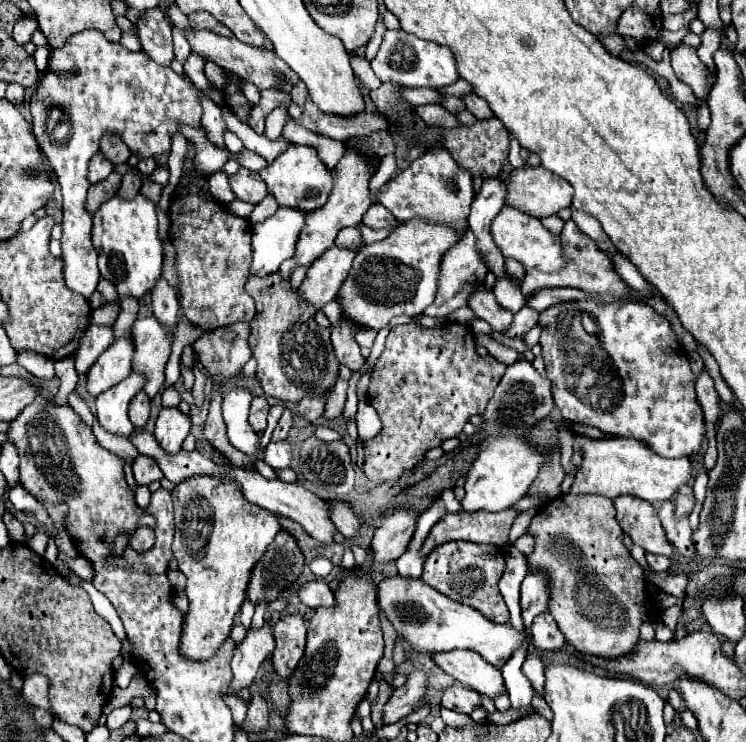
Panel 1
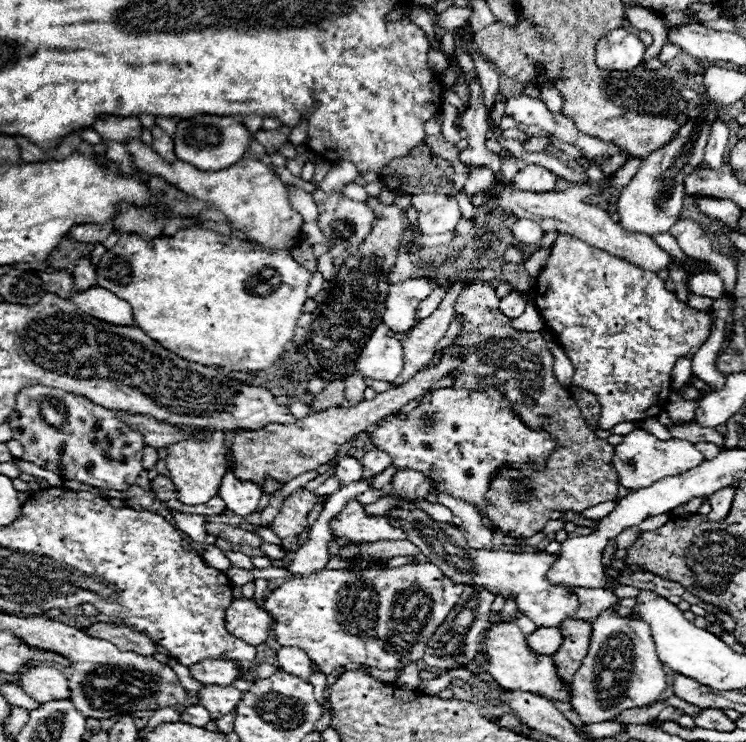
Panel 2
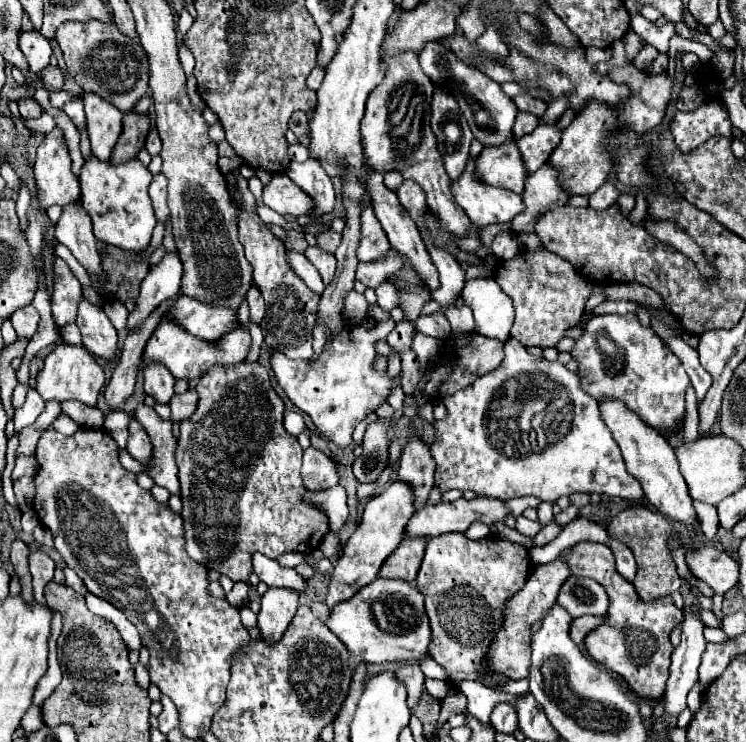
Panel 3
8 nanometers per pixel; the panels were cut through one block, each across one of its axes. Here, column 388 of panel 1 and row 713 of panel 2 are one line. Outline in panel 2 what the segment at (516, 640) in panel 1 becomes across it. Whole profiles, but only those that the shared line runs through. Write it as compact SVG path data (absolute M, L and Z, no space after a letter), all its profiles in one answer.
M612 604L592 622L590 650L572 680L570 704L586 724L614 720L624 710L650 706L666 688L666 674L656 656L654 640L648 638L648 624L618 616L618 606Z

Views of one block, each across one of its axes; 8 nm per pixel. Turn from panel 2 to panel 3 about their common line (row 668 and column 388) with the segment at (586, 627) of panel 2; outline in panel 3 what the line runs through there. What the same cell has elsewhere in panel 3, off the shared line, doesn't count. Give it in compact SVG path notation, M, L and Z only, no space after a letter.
M406 538L402 540L400 548L382 564L382 572L378 572L384 578L400 578L406 582L414 582L416 574L420 570L424 550L426 550L428 538Z

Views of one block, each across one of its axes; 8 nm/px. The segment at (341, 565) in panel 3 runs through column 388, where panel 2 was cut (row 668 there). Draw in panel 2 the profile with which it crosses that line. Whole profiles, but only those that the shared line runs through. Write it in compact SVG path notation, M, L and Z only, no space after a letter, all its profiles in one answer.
M514 620L510 622L496 622L492 624L486 634L482 636L482 652L486 658L486 672L506 690L528 690L534 694L548 696L558 702L568 702L570 698L570 686L564 686L560 676L556 674L556 666L552 656L536 656L520 632L518 624Z

